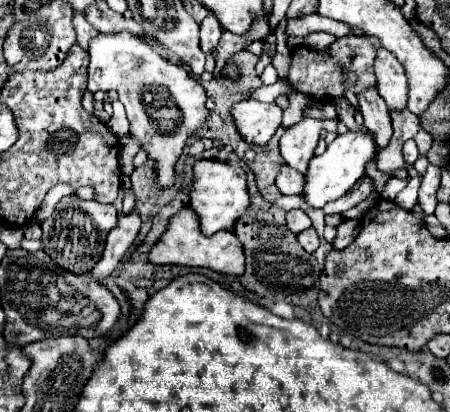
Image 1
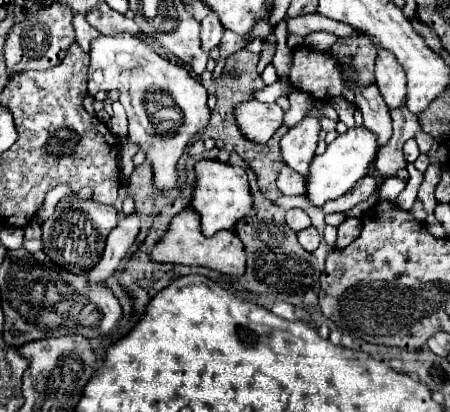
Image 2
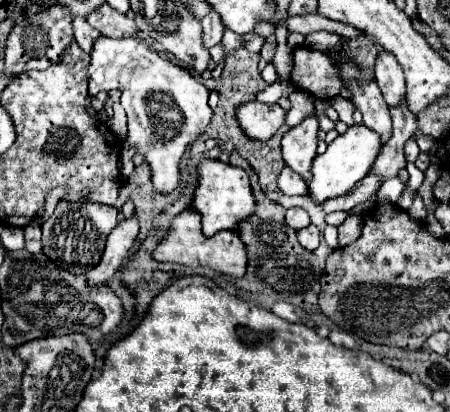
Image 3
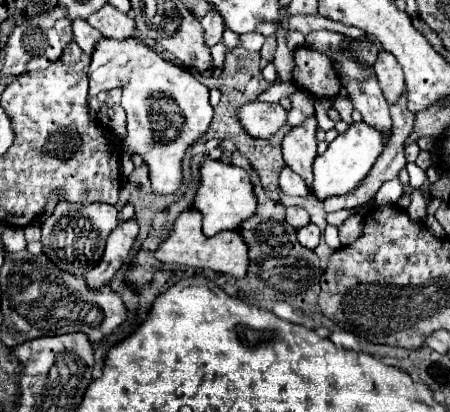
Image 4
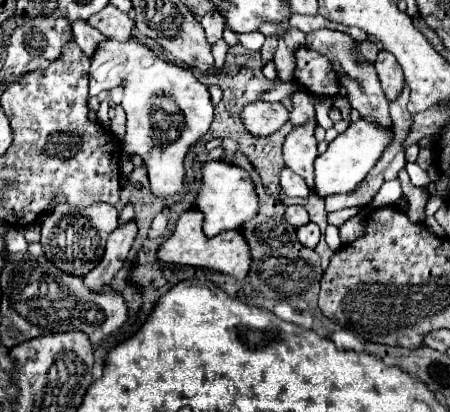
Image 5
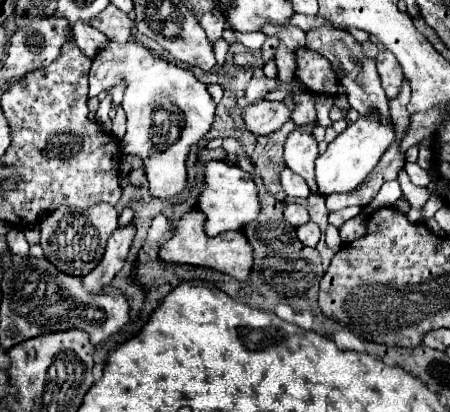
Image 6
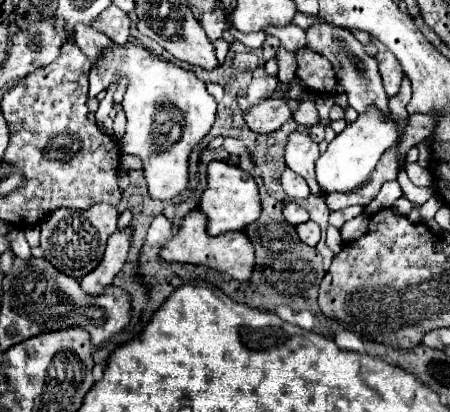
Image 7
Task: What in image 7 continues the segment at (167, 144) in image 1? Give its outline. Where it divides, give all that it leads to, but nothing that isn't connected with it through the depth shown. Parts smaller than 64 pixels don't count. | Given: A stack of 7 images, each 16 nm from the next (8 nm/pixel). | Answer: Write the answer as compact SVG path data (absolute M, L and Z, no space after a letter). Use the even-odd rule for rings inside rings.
M112 42L112 48L92 64L88 96L98 96L98 92L110 88L112 82L118 82L118 78L128 80L122 102L128 118L122 152L142 158L144 178L152 198L172 200L188 186L188 156L212 128L216 102L206 92L206 84L200 82L192 70L160 60L142 44L134 42Z

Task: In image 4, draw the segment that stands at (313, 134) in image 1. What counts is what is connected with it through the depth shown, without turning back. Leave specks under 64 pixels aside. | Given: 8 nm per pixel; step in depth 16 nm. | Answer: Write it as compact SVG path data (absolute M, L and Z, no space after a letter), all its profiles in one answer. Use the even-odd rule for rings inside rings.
M316 118L304 120L304 124L294 126L282 140L282 154L286 166L300 174L306 184L312 182L312 160L316 158Z

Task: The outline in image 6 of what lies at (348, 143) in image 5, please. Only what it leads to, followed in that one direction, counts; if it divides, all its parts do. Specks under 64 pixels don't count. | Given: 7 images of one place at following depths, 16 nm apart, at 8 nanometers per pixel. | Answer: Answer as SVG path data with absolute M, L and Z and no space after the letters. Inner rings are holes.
M360 116L356 122L348 124L348 128L328 144L328 150L316 158L318 194L324 198L334 192L352 192L358 188L372 172L384 150L394 142L394 136L394 124L380 124L376 116Z

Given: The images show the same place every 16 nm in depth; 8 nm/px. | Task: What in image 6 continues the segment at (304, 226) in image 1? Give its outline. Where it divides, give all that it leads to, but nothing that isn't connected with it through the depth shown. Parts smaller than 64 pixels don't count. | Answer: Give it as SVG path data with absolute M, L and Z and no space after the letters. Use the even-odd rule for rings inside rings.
M288 204L286 210L284 210L284 218L286 218L294 228L298 228L298 226L302 226L302 224L308 222L308 212L306 212L306 208L302 208L300 204Z

